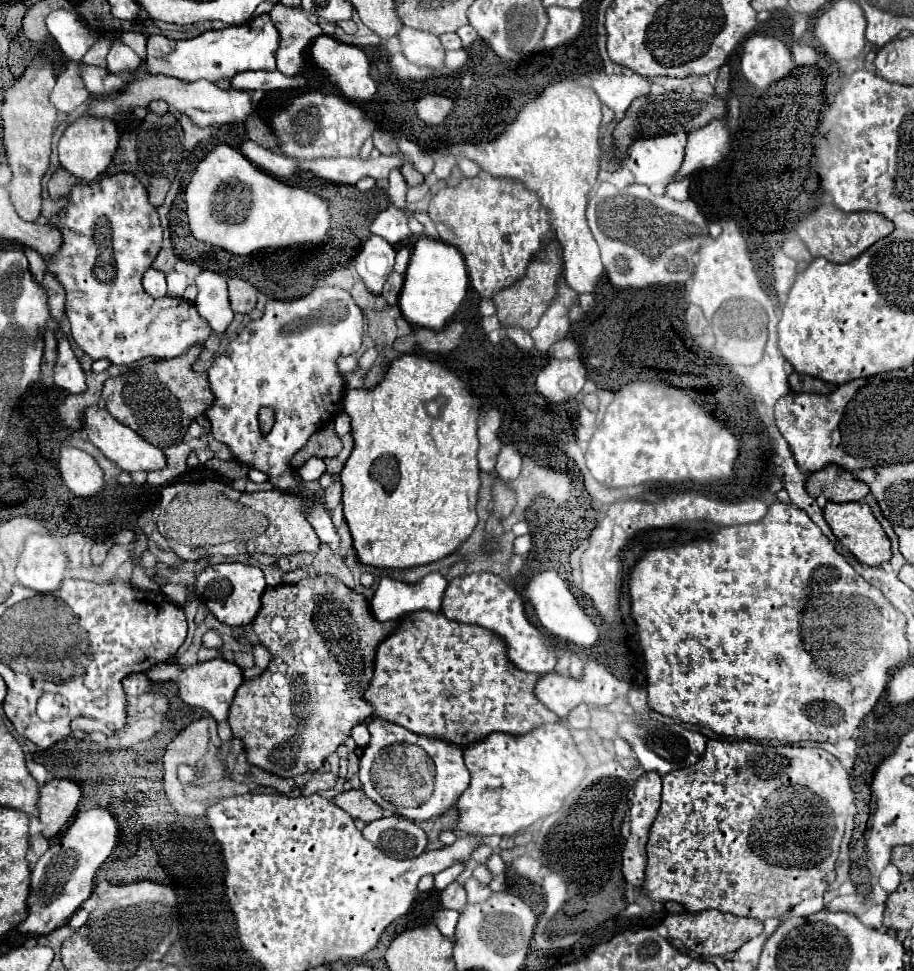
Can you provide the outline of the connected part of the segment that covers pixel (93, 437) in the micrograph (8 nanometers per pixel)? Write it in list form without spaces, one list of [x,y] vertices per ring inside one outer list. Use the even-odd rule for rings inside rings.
[[[90,406],[84,414],[84,428],[88,434],[88,440],[108,458],[112,460],[120,470],[124,472],[136,472],[136,470],[160,470],[166,464],[164,452],[144,438],[140,438],[132,428],[120,424],[116,418],[110,416],[108,410],[102,410],[98,406]]]

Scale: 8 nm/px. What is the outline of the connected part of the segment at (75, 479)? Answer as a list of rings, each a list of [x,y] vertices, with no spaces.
[[[70,444],[60,446],[58,470],[64,484],[82,498],[94,496],[104,486],[104,474],[98,462],[84,450],[78,450]]]

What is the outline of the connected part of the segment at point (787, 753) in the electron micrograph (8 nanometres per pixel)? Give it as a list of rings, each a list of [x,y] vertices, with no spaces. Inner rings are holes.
[[[708,740],[704,756],[684,770],[674,770],[662,776],[662,806],[658,816],[650,828],[650,838],[646,844],[648,852],[648,866],[646,866],[646,882],[644,882],[644,896],[638,894],[638,900],[646,904],[648,912],[660,910],[662,902],[678,902],[688,912],[704,912],[704,910],[720,910],[740,916],[750,916],[760,922],[766,918],[782,916],[784,912],[792,910],[798,902],[814,896],[822,896],[828,886],[834,882],[834,862],[838,858],[838,846],[844,834],[844,824],[848,814],[854,810],[854,794],[850,788],[850,774],[840,764],[836,756],[822,748],[800,748],[800,746],[764,746],[758,742],[728,742],[728,740]]]

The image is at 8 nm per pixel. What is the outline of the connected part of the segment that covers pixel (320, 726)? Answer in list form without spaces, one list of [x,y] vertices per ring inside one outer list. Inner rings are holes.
[[[328,574],[266,588],[262,608],[254,618],[254,632],[272,654],[272,660],[260,676],[242,682],[228,714],[232,734],[242,738],[248,762],[282,778],[316,772],[350,738],[350,730],[372,716],[372,706],[364,700],[364,692],[374,676],[376,648],[396,626],[398,622],[376,620],[362,592],[350,590],[342,580],[334,580]]]

